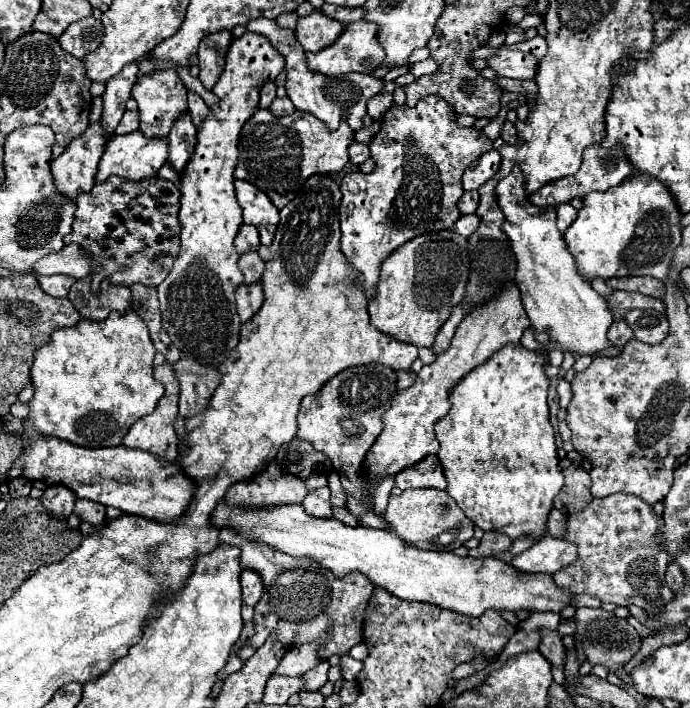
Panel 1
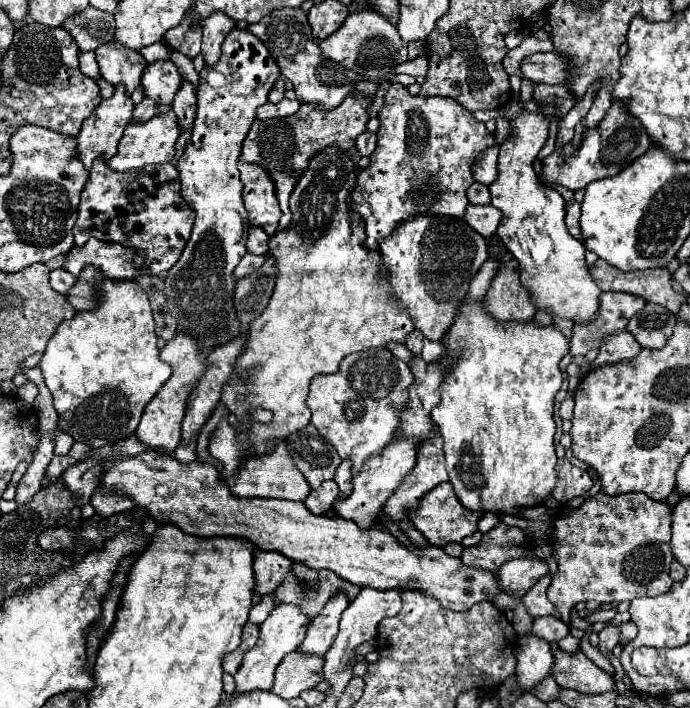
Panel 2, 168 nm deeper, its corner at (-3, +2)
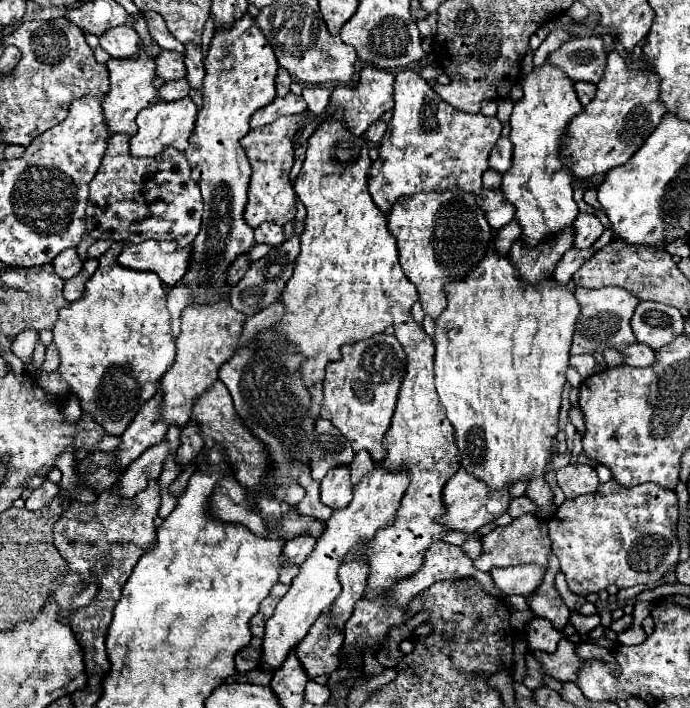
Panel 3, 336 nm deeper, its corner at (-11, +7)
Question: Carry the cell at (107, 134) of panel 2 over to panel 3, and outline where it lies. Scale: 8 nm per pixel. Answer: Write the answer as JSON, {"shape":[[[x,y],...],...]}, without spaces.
{"shape":[[[139,39],[139,55],[135,59],[109,59],[105,65],[109,69],[109,93],[103,99],[103,111],[109,131],[111,133],[125,131],[129,135],[135,135],[137,113],[157,101],[157,89],[153,87],[155,59],[145,51],[143,41]]]}

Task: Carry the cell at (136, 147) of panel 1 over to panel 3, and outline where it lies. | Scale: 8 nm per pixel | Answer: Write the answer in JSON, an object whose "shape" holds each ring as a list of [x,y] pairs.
{"shape":[[[183,97],[175,103],[157,101],[151,107],[145,107],[137,115],[139,131],[131,137],[131,155],[153,157],[153,155],[159,155],[163,151],[163,147],[167,147],[167,145],[183,151],[187,147],[187,139],[193,131],[195,119],[197,119],[197,105],[191,101],[191,97]]]}

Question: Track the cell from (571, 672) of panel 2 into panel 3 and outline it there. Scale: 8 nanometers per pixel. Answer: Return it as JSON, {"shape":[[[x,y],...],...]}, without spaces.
{"shape":[[[561,639],[555,653],[533,653],[535,659],[539,659],[541,667],[547,675],[559,679],[559,681],[575,681],[577,673],[583,665],[583,659],[575,653],[575,643],[569,639]]]}

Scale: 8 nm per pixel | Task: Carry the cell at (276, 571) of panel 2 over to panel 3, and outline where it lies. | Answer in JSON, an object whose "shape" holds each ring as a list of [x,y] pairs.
{"shape":[[[297,535],[295,539],[289,539],[285,543],[285,549],[283,549],[285,563],[301,565],[309,557],[309,553],[313,551],[315,543],[317,543],[315,535]]]}

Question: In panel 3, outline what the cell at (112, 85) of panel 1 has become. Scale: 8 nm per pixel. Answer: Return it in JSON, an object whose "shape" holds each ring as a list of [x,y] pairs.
{"shape":[[[119,25],[107,31],[107,35],[99,37],[99,45],[111,55],[119,59],[135,57],[139,53],[139,35],[129,25]]]}

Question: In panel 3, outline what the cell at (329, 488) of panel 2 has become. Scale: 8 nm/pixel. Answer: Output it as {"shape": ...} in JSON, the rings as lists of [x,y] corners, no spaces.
{"shape":[[[349,467],[331,469],[321,481],[321,501],[331,509],[343,509],[353,499],[353,485],[349,481]]]}

